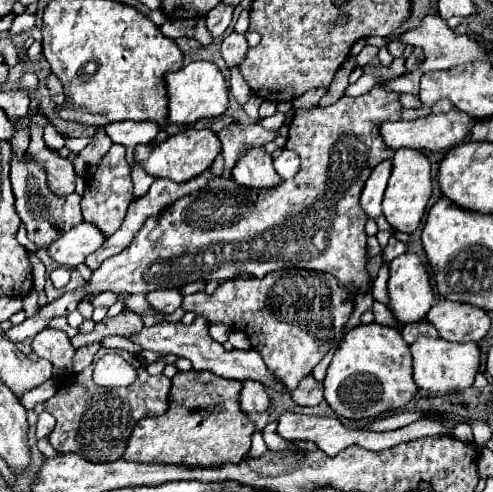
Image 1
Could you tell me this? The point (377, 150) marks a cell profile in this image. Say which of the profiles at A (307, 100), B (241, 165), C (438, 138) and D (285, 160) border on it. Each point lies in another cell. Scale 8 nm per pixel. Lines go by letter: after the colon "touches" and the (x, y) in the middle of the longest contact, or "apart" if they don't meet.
A: touches (309, 108)
B: touches (254, 187)
C: touches (381, 134)
D: touches (299, 164)

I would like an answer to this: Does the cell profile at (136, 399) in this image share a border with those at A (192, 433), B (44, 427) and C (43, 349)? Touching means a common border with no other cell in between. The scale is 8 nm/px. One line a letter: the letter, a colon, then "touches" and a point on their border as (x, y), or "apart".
A: touches (149, 416)
B: touches (55, 421)
C: touches (67, 378)

